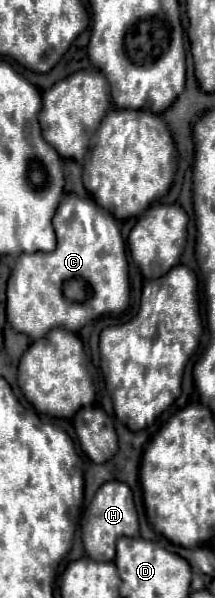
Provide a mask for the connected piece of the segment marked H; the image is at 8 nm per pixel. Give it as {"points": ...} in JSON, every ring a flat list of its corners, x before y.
{"points":[[106,482,100,486,82,518,82,542,86,554,92,560,114,560,118,536,138,536,138,514,132,500,132,492,124,482]]}

